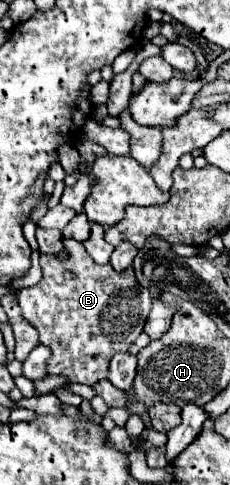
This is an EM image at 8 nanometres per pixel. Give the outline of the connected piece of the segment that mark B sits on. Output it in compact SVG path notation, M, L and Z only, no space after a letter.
M65 240L63 244L65 250L69 250L71 254L69 260L59 260L53 254L41 254L43 278L33 288L17 292L19 306L23 318L39 332L39 342L51 348L47 372L51 376L65 376L69 382L93 386L97 380L107 378L111 358L117 352L127 352L127 348L143 332L145 320L153 306L153 298L147 288L141 288L141 284L137 284L133 268L127 268L125 272L115 272L111 264L95 264L93 258L85 252L83 244L79 244L77 240Z

